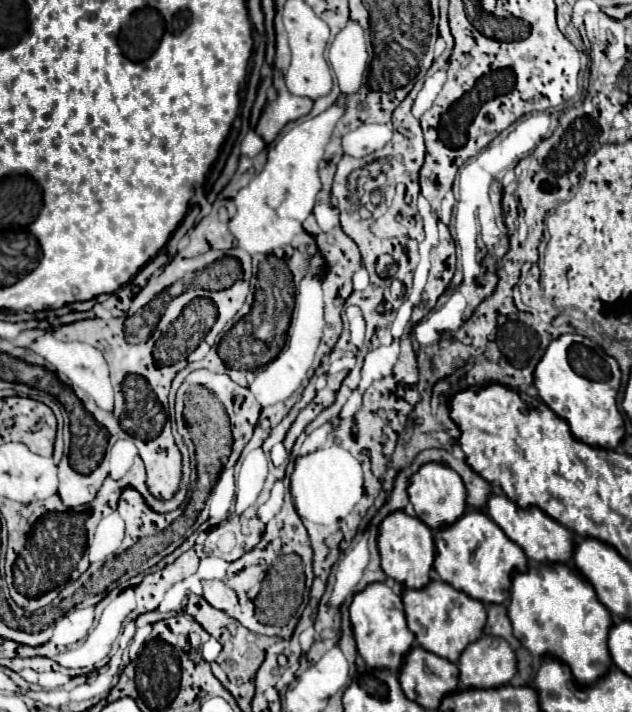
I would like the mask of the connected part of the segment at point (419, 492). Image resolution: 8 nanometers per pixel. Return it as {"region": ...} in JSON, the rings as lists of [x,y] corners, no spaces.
{"region":[[[429,461],[429,463],[421,465],[419,471],[411,475],[407,493],[409,493],[409,501],[411,501],[417,517],[431,529],[439,527],[439,523],[453,523],[467,509],[463,481],[459,479],[459,475],[455,475],[455,471],[451,471],[451,467],[443,467],[441,463]]]}

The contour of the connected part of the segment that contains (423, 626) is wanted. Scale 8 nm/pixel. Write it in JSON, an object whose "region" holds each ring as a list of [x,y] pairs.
{"region":[[[431,579],[421,589],[401,589],[401,599],[405,607],[405,617],[411,633],[415,635],[415,641],[425,651],[431,651],[443,659],[449,659],[455,663],[467,647],[467,643],[473,643],[483,635],[487,611],[485,605],[473,597],[469,597],[463,591],[457,591],[449,583],[443,583],[439,579]]]}

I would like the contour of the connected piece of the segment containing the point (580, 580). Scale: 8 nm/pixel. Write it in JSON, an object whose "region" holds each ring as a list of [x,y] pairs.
{"region":[[[539,563],[527,571],[513,573],[507,615],[513,635],[535,657],[555,655],[563,659],[581,687],[595,683],[611,667],[607,655],[607,627],[611,627],[609,609],[597,599],[591,583],[565,563]]]}

